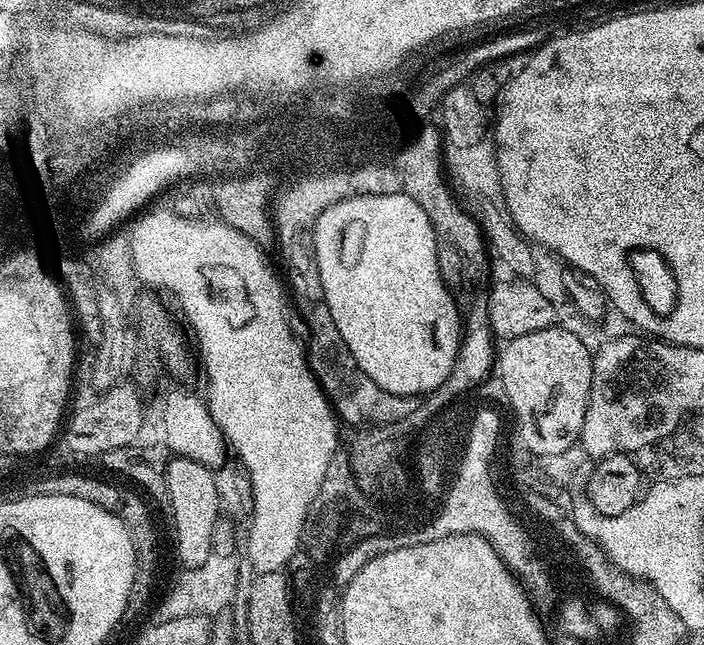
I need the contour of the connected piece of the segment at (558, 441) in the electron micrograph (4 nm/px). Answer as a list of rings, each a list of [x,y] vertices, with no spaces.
[[[553,326],[543,328],[542,330],[534,330],[534,334],[522,334],[518,338],[507,341],[499,349],[498,352],[498,376],[500,372],[500,384],[504,387],[504,396],[508,399],[508,404],[512,407],[512,412],[516,415],[516,428],[520,431],[519,443],[536,456],[542,455],[560,455],[563,452],[569,452],[577,447],[578,441],[581,439],[584,419],[586,418],[586,410],[588,404],[588,395],[591,392],[591,368],[593,353],[587,348],[574,333],[568,328],[560,328],[561,326]]]

